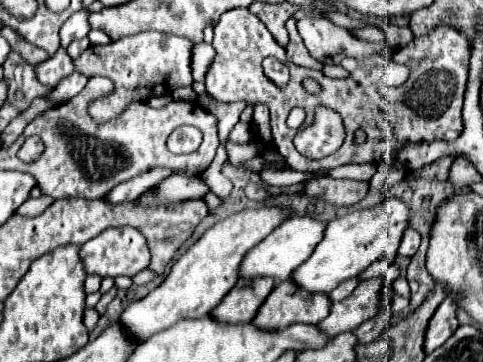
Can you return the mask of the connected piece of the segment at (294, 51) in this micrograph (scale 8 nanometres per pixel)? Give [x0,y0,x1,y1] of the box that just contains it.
[285,17,323,69]

